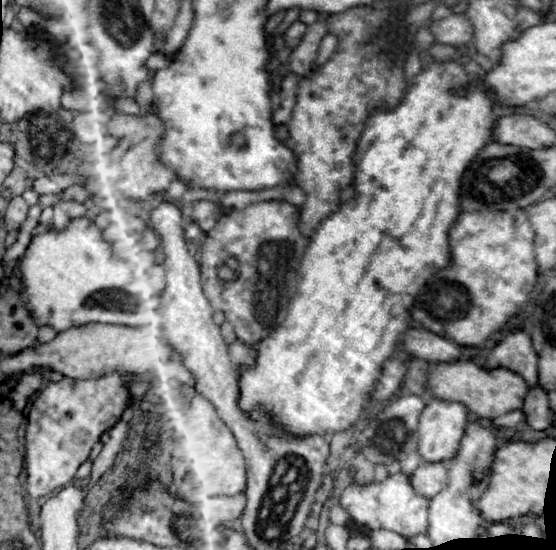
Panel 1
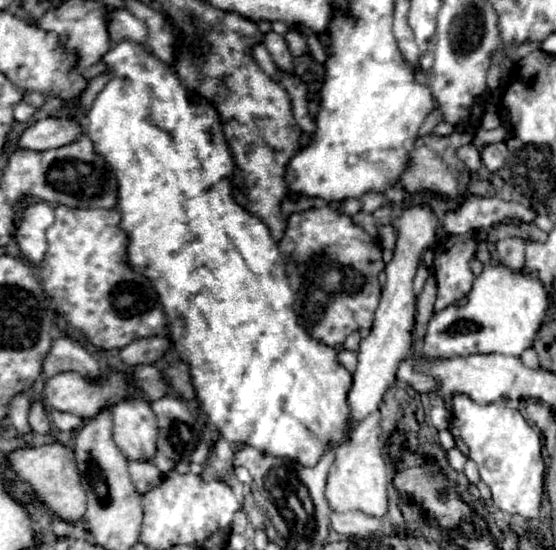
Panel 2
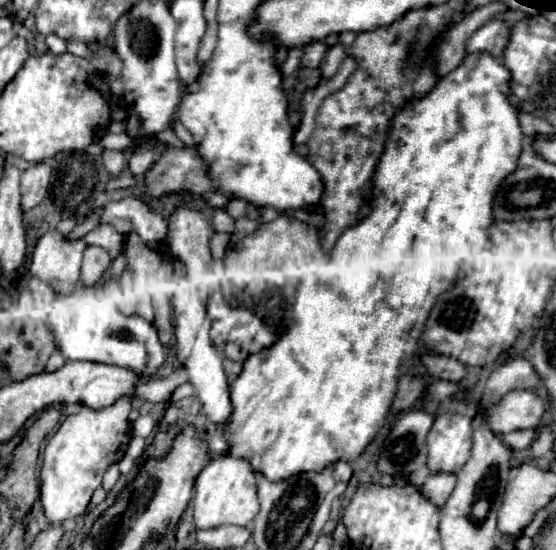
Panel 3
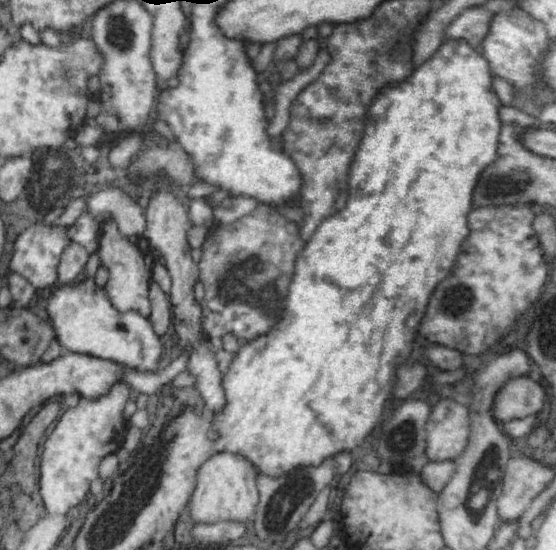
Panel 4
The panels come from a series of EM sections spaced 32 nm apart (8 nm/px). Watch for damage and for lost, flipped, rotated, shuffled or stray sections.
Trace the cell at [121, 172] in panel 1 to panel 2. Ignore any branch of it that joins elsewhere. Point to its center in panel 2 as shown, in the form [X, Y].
[433, 166]

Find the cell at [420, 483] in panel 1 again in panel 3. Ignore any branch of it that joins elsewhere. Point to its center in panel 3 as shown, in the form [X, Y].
[437, 487]

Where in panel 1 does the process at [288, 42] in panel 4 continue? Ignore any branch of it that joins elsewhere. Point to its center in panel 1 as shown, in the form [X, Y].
[293, 35]

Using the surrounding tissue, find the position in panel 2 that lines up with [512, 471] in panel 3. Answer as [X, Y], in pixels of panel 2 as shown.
[70, 454]

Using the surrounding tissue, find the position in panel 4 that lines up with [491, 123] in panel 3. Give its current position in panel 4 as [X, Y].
[468, 113]

